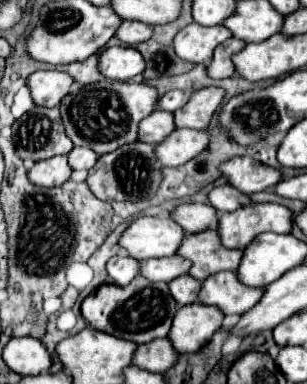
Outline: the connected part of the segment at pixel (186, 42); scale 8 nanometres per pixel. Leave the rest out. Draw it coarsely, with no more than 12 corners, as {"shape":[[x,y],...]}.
{"shape":[[194,22],[176,34],[182,60],[210,64],[216,46],[232,32]]}

